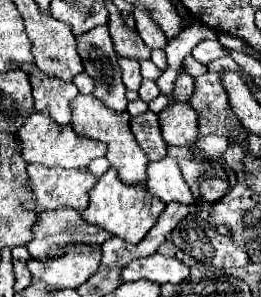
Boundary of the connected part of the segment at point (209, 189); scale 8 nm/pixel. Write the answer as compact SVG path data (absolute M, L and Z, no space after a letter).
M207 178L201 182L201 198L205 202L217 202L221 200L229 190L229 182L221 178Z

